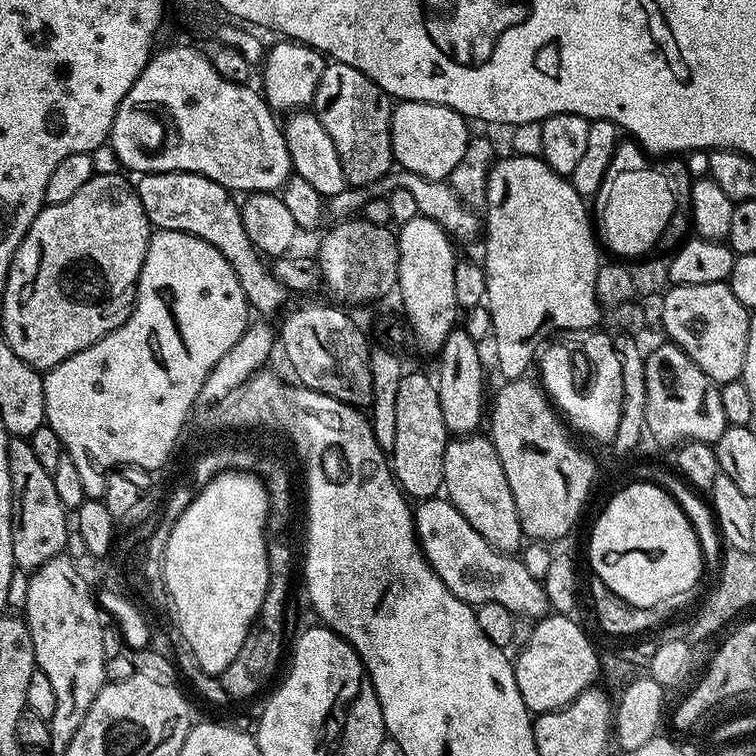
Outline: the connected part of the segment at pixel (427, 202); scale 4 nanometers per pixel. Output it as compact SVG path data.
M401 168L392 169L382 178L375 179L374 182L366 183L361 187L349 186L344 188L342 193L329 197L326 202L327 215L334 220L351 219L363 211L367 202L385 199L390 193L398 189L409 191L414 200L418 202L420 215L438 222L455 241L459 243L460 241L470 242L481 235L482 220L479 213L465 204L455 190L448 185L447 181L424 179L412 171Z

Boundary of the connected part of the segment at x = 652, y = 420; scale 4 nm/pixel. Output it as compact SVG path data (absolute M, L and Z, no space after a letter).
M671 342L656 347L650 354L647 353L644 361L644 377L646 378L646 410L644 424L649 437L660 444L678 446L687 440L704 441L715 444L729 425L726 414L723 413L722 398L719 385L716 385L708 375L699 370L697 364Z

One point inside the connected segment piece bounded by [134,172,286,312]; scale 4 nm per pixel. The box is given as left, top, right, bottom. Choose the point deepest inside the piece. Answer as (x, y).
(185, 202)

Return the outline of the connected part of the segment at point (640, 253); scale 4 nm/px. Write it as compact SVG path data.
M628 168L625 172L613 171L602 182L596 191L594 203L594 228L599 243L616 256L644 258L655 249L652 247L667 230L672 211L676 208L676 196L668 192L668 180L658 169Z

